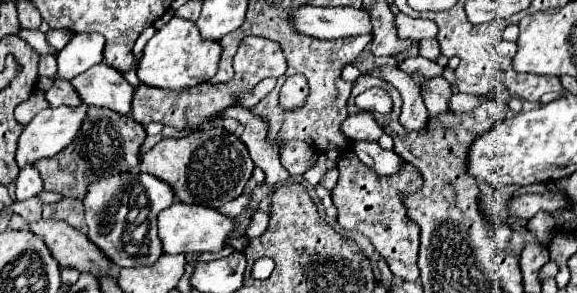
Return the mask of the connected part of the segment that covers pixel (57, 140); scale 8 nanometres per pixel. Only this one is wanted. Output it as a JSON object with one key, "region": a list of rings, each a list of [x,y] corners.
{"region":[[[81,104],[77,108],[69,108],[69,106],[59,106],[59,108],[45,108],[41,110],[23,130],[23,134],[19,136],[19,146],[17,146],[17,164],[23,166],[27,162],[37,162],[39,158],[47,158],[47,156],[53,156],[57,152],[61,152],[65,146],[69,146],[79,130],[81,130],[81,124],[87,116],[87,104]]]}

